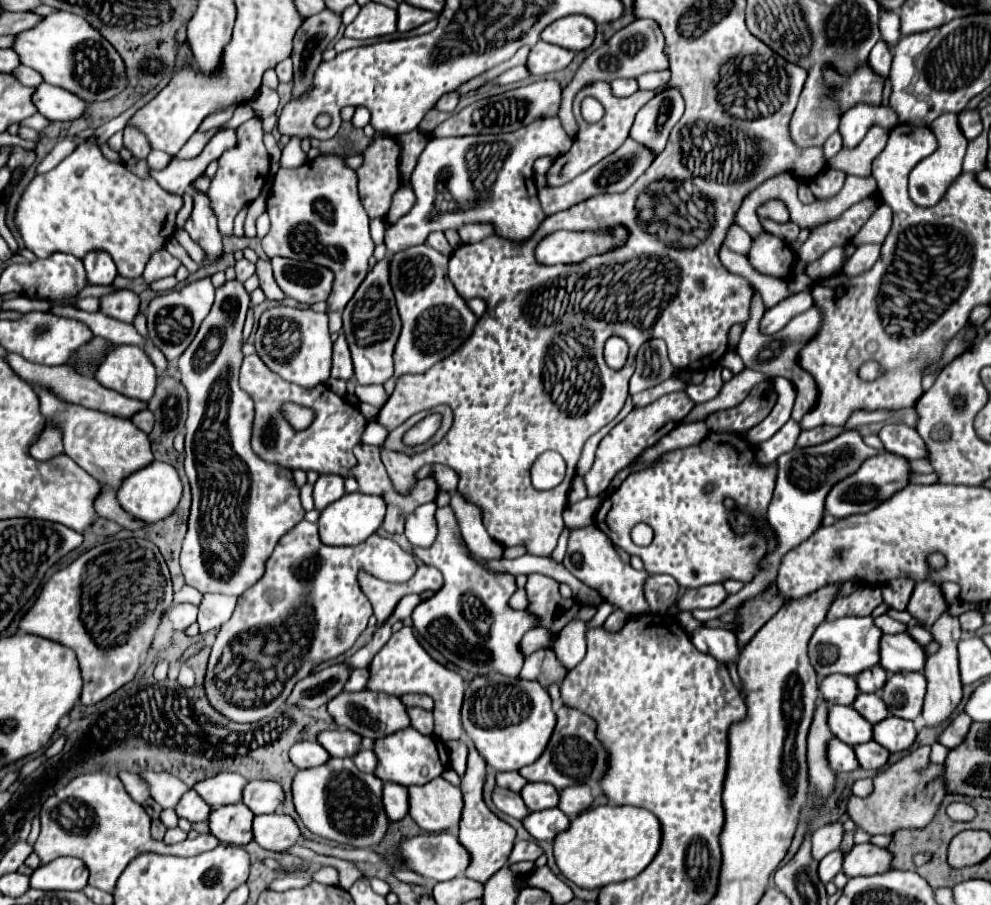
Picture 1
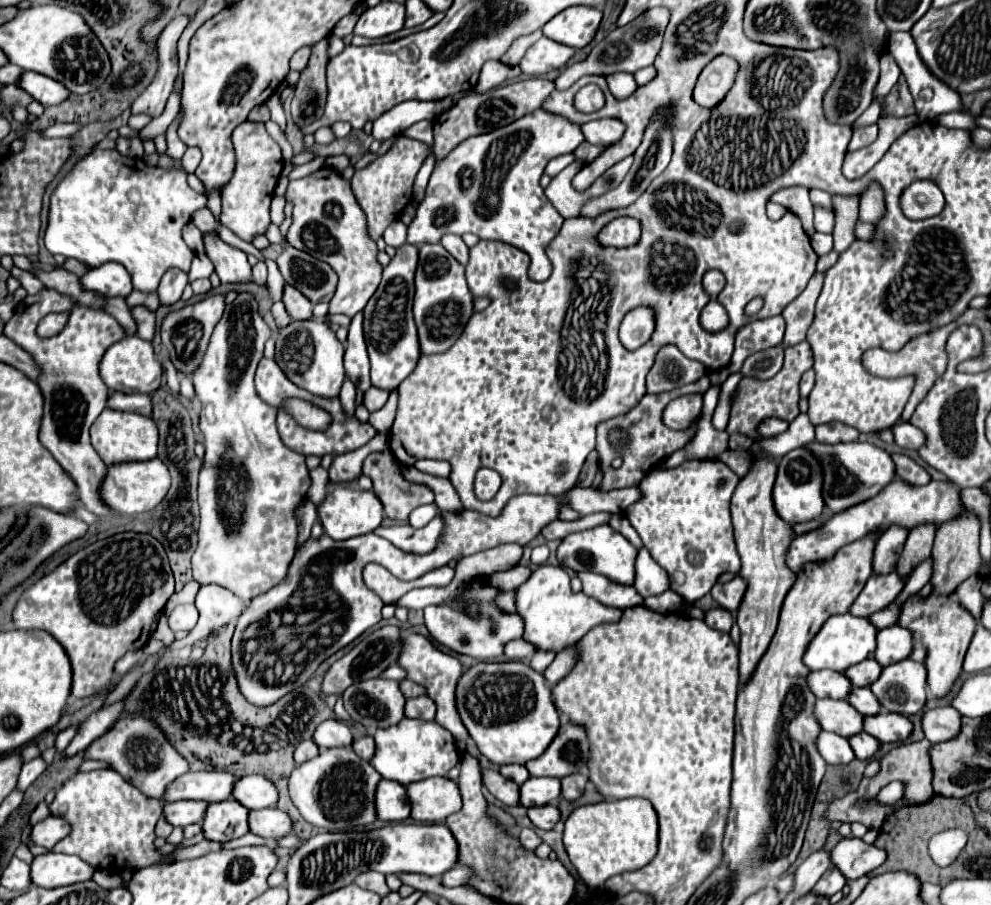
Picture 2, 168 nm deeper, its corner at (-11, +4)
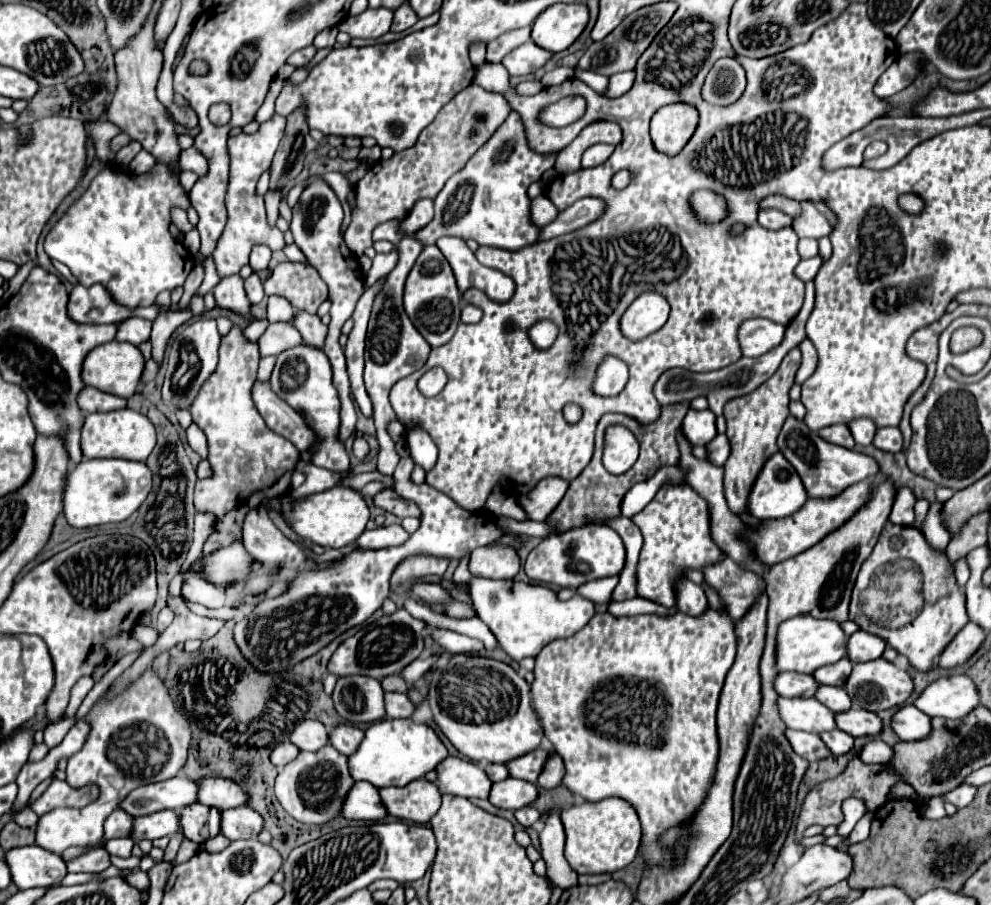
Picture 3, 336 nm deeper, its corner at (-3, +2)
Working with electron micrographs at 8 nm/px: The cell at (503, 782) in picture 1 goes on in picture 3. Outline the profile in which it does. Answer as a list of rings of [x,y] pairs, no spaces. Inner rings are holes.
[[[488,763],[486,767],[484,767],[484,771],[486,771],[486,775],[490,777],[490,781],[502,781],[502,779],[506,779],[508,777],[508,769],[506,769],[506,765],[494,765],[494,763]]]

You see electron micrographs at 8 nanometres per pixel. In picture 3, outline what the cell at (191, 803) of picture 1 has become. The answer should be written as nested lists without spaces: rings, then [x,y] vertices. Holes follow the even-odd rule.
[[[158,811],[146,817],[136,817],[132,825],[130,839],[134,843],[140,843],[142,839],[158,839],[158,837],[170,837],[178,833],[178,813],[174,811]]]

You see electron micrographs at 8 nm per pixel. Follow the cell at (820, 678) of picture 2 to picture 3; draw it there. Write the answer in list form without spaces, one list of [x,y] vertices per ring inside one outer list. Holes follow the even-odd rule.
[[[778,673],[774,679],[774,691],[780,697],[814,697],[816,687],[814,677],[804,673]]]

